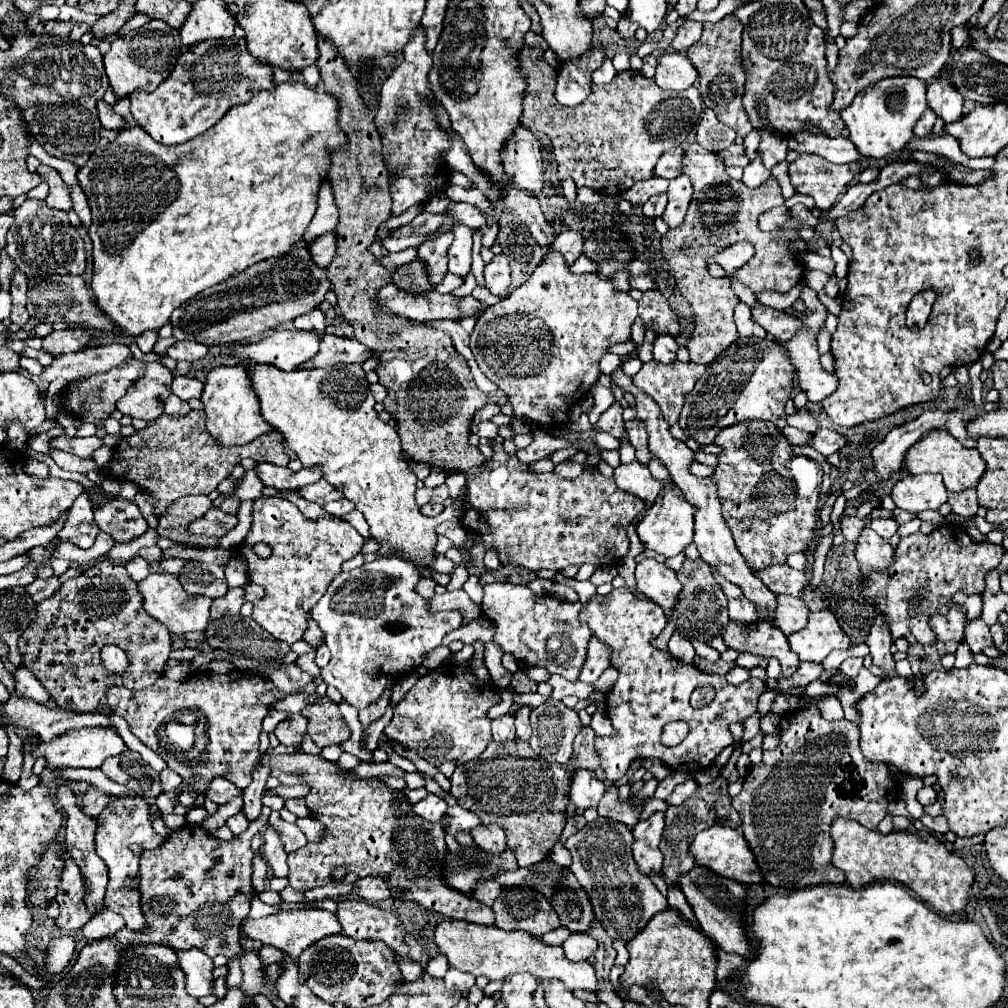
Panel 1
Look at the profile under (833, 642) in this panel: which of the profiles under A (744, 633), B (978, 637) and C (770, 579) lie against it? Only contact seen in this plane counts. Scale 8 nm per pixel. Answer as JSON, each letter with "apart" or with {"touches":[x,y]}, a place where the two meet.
{"A":{"touches":[791,649]},"B":"apart","C":"apart"}

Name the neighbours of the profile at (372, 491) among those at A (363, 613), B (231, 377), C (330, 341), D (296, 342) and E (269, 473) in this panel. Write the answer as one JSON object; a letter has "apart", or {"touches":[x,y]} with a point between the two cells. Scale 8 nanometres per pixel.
{"A":{"touches":[413,562]},"B":{"touches":[257,397]},"C":{"touches":[328,365]},"D":{"touches":[270,364]},"E":{"touches":[316,464]}}

